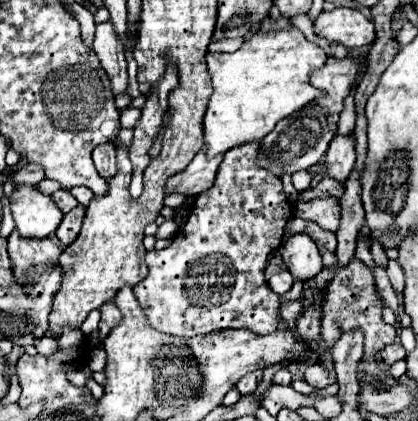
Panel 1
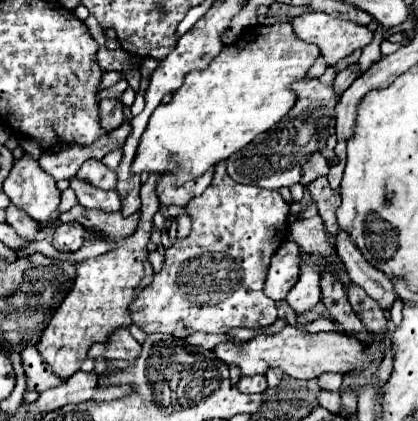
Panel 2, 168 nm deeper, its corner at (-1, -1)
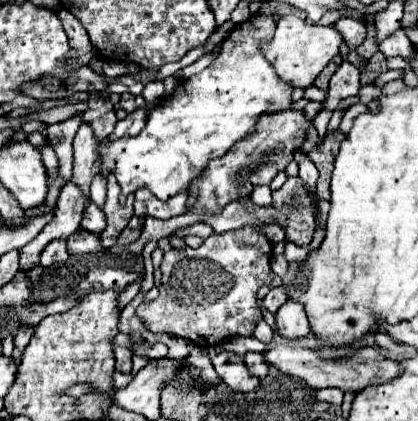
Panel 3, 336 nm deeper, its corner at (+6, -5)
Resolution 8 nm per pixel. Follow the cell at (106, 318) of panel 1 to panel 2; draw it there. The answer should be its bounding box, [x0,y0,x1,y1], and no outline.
[88,329,140,361]

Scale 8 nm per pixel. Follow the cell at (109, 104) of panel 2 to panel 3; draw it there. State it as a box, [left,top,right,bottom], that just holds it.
[73,123,101,193]

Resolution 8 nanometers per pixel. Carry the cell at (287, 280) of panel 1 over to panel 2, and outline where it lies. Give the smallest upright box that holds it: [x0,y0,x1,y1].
[264,241,300,301]

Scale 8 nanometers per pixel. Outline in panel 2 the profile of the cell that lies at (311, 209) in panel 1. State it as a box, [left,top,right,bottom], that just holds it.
[336,231,400,311]

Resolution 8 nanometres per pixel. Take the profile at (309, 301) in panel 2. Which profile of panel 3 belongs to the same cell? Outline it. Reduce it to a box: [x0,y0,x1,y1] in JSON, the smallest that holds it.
[275,299,309,339]

